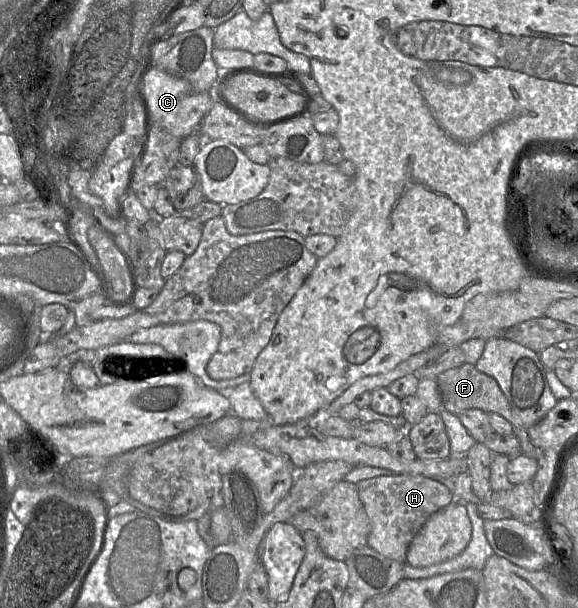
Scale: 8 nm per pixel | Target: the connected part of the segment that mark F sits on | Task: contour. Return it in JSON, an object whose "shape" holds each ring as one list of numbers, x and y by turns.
{"shape":[[464,363,461,366,442,372,435,379,442,396,443,408,454,415,458,415,469,409,480,409,485,413,499,414,511,423,513,435,520,442,521,453,526,457,538,459,539,449,531,442,526,428,521,425,517,416,514,415,506,397,494,378,479,372,475,365]]}

